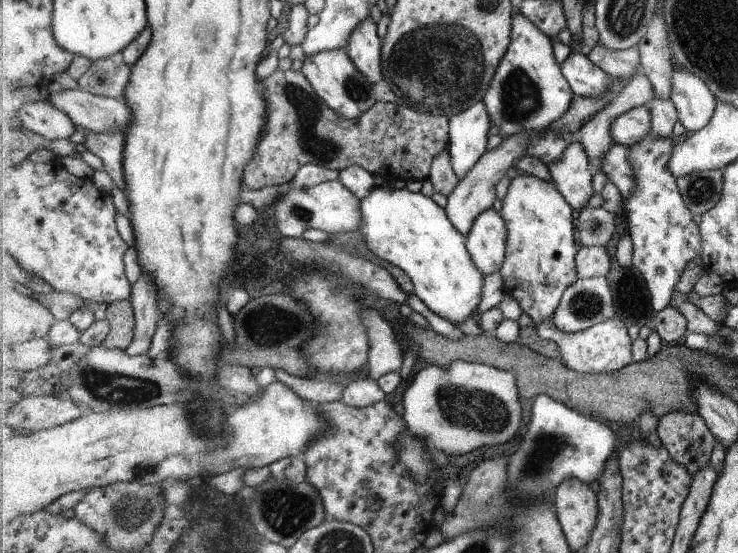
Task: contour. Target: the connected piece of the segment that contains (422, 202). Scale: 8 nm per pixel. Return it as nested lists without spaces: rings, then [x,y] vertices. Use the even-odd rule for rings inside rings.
[[[374,185],[370,194],[361,200],[361,226],[356,233],[371,254],[400,268],[410,278],[413,292],[434,314],[453,325],[468,317],[477,319],[484,294],[484,273],[477,268],[468,252],[468,238],[458,232],[444,209],[431,197],[421,194],[417,185],[407,185],[401,190]]]

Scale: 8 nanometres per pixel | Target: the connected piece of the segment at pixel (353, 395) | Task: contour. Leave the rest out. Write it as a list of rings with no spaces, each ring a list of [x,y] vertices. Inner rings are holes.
[[[365,375],[354,378],[346,384],[340,402],[353,408],[362,409],[379,404],[385,398],[386,394],[378,382]]]

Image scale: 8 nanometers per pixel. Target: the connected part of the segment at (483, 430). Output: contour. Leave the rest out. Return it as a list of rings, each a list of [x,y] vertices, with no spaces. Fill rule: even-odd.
[[[456,361],[446,369],[426,366],[408,381],[410,385],[402,398],[405,424],[413,436],[421,439],[434,451],[444,452],[449,456],[466,454],[466,452],[480,450],[484,446],[500,446],[514,440],[520,428],[520,402],[518,402],[515,376],[512,372],[497,370],[482,364]]]

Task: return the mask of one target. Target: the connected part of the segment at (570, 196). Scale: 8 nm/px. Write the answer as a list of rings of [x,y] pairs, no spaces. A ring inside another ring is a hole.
[[[574,142],[562,159],[548,164],[548,169],[565,200],[578,212],[586,209],[590,199],[595,196],[595,176],[579,142]]]

